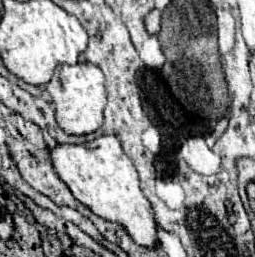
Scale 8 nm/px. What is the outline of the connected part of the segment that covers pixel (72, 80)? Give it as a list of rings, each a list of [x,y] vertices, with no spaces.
[[[84,62],[84,64],[60,64],[54,70],[52,80],[46,84],[46,90],[52,96],[56,108],[56,122],[58,126],[74,136],[84,136],[102,126],[102,112],[106,106],[106,84],[104,74],[98,66]]]

